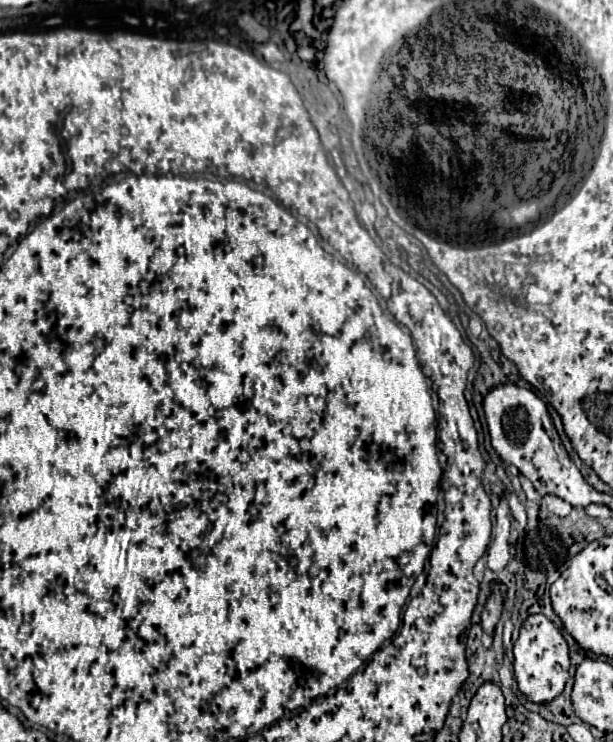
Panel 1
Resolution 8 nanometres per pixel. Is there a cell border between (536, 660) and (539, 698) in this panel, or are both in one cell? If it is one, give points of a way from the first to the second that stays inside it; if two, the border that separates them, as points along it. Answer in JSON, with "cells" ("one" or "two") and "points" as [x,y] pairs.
{"cells":"one","points":[[542,678]]}

